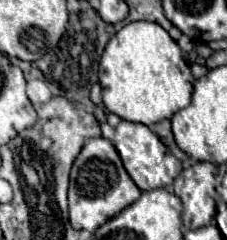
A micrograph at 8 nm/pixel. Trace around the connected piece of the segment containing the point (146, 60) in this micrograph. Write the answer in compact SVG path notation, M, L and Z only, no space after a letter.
M132 21L126 23L106 45L100 57L98 81L102 87L102 101L110 113L116 113L124 121L154 125L162 119L172 119L172 115L190 105L192 89L194 89L194 75L186 63L186 55L180 45L168 35L164 27L154 21Z

